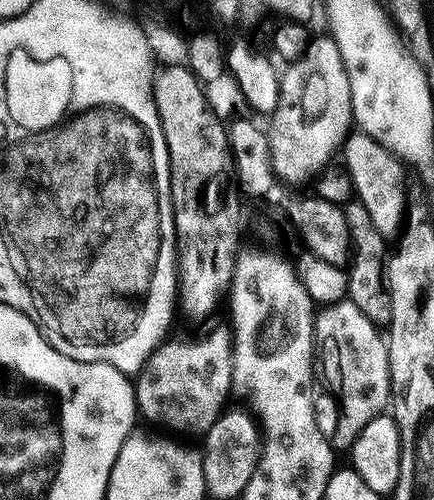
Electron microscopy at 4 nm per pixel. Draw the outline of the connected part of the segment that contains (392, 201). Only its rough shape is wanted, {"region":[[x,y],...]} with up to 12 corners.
{"region":[[372,136],[343,143],[344,169],[375,228],[396,239],[402,163]]}

